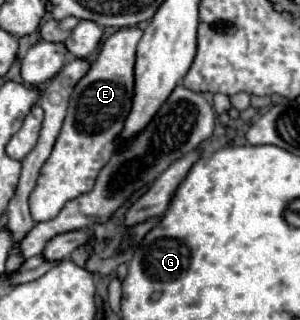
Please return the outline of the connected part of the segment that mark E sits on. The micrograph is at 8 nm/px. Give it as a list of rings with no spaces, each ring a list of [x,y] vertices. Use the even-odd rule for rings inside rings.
[[[137,26],[121,28],[111,34],[103,42],[89,72],[73,88],[63,128],[57,136],[51,156],[45,160],[39,172],[37,186],[29,196],[29,210],[35,222],[55,218],[65,202],[89,192],[95,186],[99,170],[109,162],[109,156],[113,156],[117,136],[131,110],[133,64],[141,36],[143,32]]]

